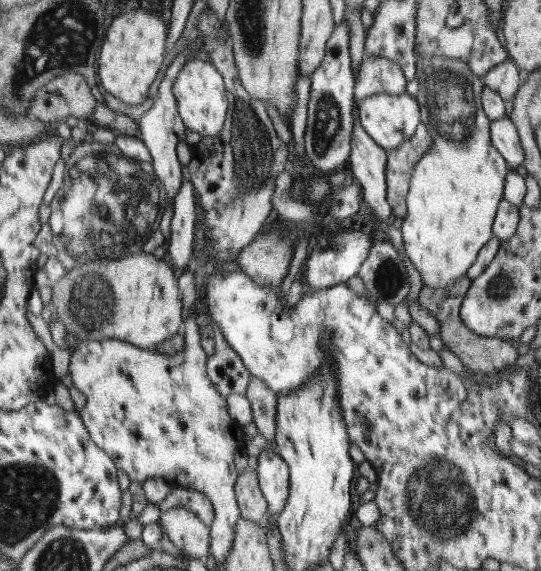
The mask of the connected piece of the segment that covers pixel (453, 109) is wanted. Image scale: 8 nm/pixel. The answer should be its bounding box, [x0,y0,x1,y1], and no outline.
[403,59,511,289]

